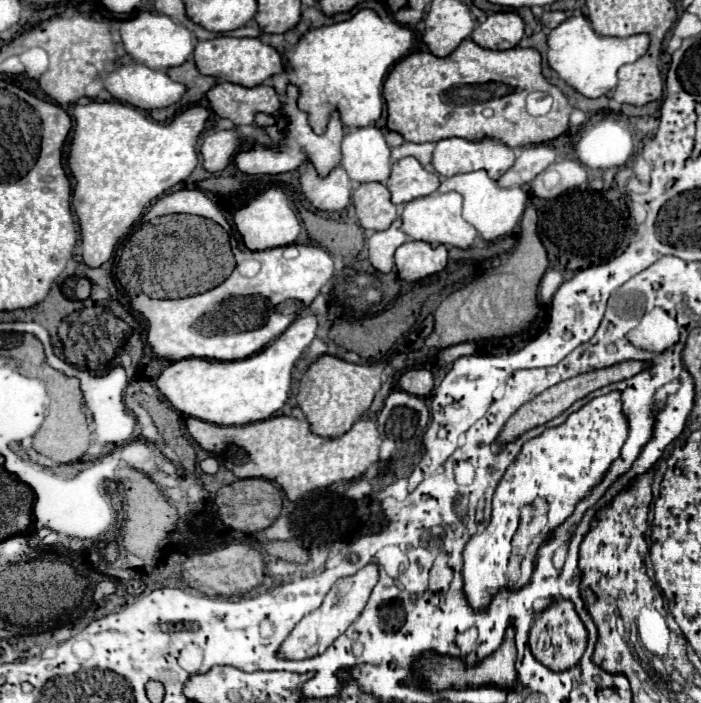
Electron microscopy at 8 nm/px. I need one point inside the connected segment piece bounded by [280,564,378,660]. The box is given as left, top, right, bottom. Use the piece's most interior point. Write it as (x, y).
(343, 604)

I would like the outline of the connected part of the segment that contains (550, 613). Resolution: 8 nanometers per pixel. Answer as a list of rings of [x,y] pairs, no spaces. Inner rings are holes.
[[[556,600],[544,612],[540,612],[532,622],[528,644],[530,644],[534,658],[546,668],[550,668],[552,672],[564,672],[572,668],[574,664],[578,664],[586,648],[586,628],[582,620],[578,618],[578,614],[574,612],[572,602]]]

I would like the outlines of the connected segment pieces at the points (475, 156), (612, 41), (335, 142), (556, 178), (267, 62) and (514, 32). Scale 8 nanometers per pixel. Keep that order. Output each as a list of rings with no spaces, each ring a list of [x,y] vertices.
[[[446,138],[436,142],[432,156],[434,170],[446,178],[474,170],[486,170],[492,180],[498,180],[508,168],[512,168],[514,162],[514,150],[490,138],[480,142]]]
[[[572,16],[554,28],[548,36],[548,64],[550,68],[574,90],[586,98],[598,98],[610,94],[616,88],[616,72],[620,66],[636,62],[648,52],[648,36],[636,34],[628,38],[616,36],[596,36],[590,22],[584,16]]]
[[[288,86],[288,100],[282,106],[284,114],[288,116],[288,136],[284,138],[284,144],[268,146],[268,148],[266,146],[254,146],[248,152],[238,152],[236,154],[236,166],[242,172],[246,172],[246,174],[282,174],[282,172],[290,172],[290,170],[298,168],[304,160],[310,160],[314,164],[316,172],[320,176],[326,176],[336,164],[340,164],[340,158],[342,158],[340,144],[342,144],[342,138],[344,138],[344,126],[338,118],[338,112],[332,114],[326,132],[322,136],[318,136],[318,134],[312,132],[306,114],[302,110],[298,110],[296,100],[298,100],[298,88]]]
[[[560,160],[550,164],[536,180],[532,180],[530,190],[542,200],[554,200],[560,194],[582,186],[588,180],[586,168],[578,160]]]
[[[218,36],[206,42],[198,42],[194,50],[194,62],[200,74],[214,76],[220,82],[232,82],[246,88],[254,88],[272,76],[286,70],[284,58],[276,48],[270,44],[264,44],[260,38],[230,38],[230,36]]]
[[[496,12],[472,32],[472,40],[488,50],[516,48],[524,36],[524,22],[514,12]]]

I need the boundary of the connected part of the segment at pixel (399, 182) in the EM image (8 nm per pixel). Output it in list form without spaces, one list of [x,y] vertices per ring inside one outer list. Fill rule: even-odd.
[[[402,158],[392,166],[388,178],[388,190],[394,204],[406,204],[422,196],[430,196],[438,190],[438,174],[426,172],[416,158]]]

